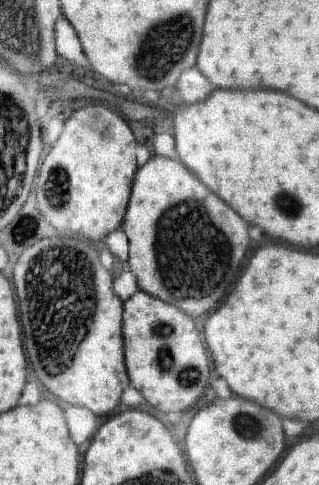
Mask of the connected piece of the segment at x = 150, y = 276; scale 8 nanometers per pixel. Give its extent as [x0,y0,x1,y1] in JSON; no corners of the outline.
[121,155,250,319]

